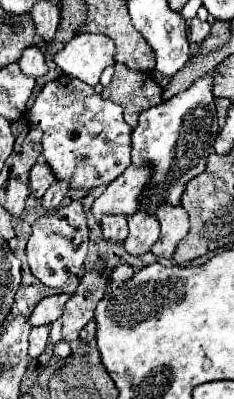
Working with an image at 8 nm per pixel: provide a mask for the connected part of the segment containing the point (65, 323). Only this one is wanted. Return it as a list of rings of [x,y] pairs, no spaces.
[[[88,271],[80,285],[78,291],[70,297],[66,303],[64,315],[50,325],[50,345],[58,345],[60,341],[72,343],[78,339],[80,329],[92,319],[94,309],[98,301],[104,295],[104,289],[108,287],[106,275],[100,275],[98,271]]]

